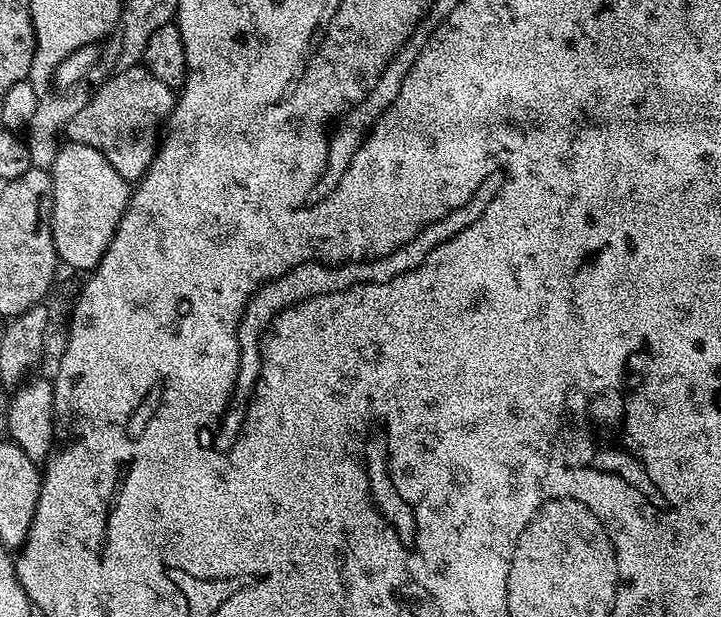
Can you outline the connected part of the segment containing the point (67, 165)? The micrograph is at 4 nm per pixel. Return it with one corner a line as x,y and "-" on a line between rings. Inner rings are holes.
73,140
61,143
52,163
52,233
61,265
69,264
83,274
97,268
106,254
118,222
128,208
130,184
94,150

